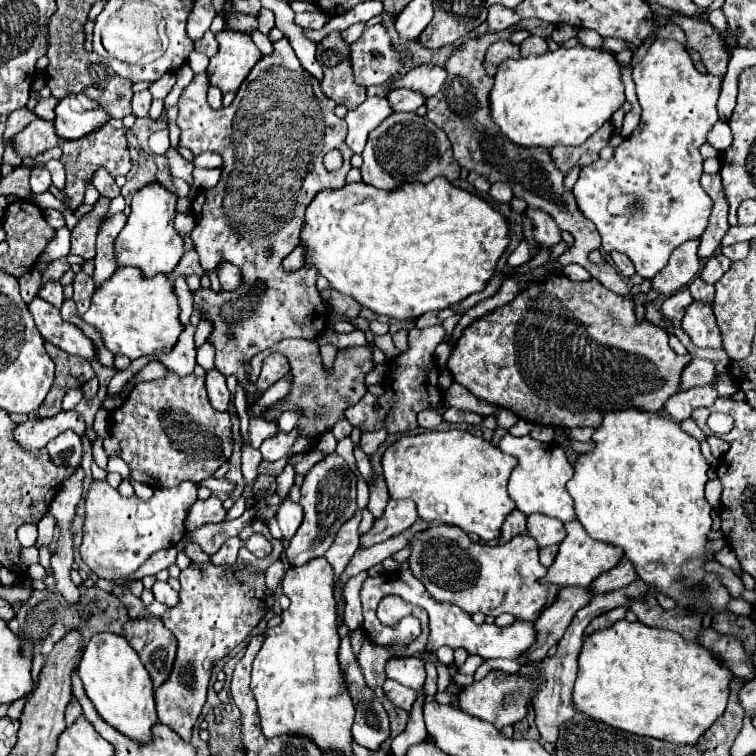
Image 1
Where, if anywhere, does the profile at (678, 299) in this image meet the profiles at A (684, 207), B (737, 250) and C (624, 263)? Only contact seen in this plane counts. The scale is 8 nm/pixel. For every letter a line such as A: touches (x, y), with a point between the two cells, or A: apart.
A: apart
B: apart
C: apart

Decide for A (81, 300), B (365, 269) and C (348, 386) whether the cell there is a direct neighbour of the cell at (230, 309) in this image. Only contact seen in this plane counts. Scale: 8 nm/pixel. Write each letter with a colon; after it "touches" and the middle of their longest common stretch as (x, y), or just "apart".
A: apart
B: touches (311, 202)
C: touches (280, 340)

